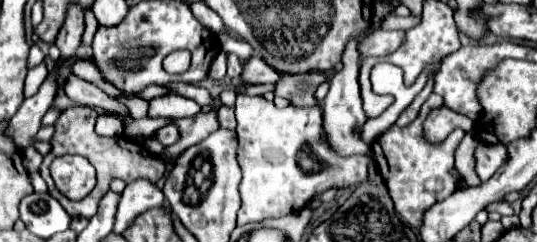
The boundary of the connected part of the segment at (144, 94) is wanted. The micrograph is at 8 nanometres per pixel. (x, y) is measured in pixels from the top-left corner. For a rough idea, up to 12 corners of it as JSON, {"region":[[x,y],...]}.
{"region":[[151,85],[137,96],[148,101],[169,93],[164,86]]}

